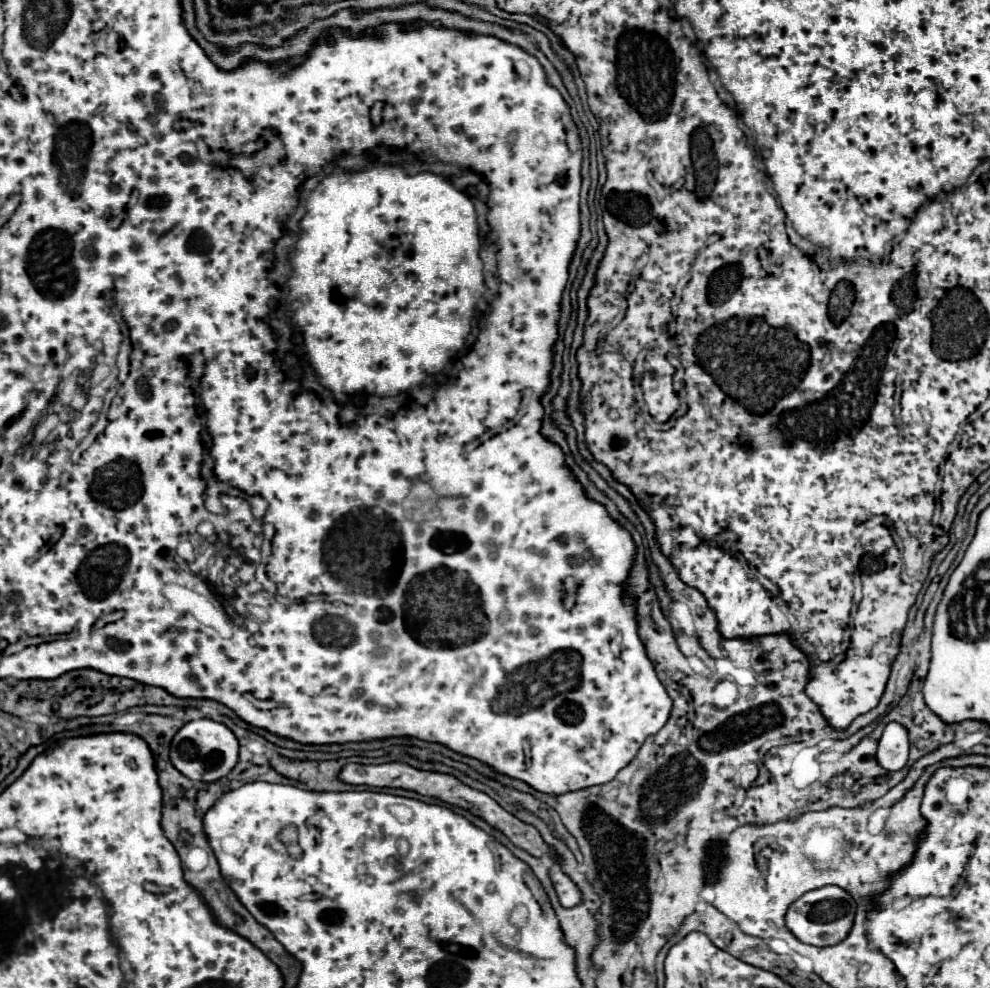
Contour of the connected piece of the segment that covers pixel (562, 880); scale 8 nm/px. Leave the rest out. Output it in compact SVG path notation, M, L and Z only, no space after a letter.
M558 862L552 864L550 868L550 878L554 882L554 888L558 892L558 898L562 902L562 906L570 908L570 906L578 906L582 902L582 892L580 888L570 880L568 874L562 872L562 866Z

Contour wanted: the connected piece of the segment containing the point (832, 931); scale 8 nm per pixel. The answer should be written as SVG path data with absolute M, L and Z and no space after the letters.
M824 886L818 890L810 890L802 894L798 900L794 900L784 916L786 928L804 944L812 946L832 946L842 942L846 934L850 932L852 920L854 920L856 904L848 896L848 892L838 890L838 886Z

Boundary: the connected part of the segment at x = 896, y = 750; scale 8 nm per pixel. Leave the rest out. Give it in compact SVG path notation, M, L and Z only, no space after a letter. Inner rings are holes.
M890 722L878 744L878 762L886 770L902 770L908 762L908 734L902 724Z

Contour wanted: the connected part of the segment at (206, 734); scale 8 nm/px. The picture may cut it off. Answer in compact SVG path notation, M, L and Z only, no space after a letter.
M202 718L186 722L172 738L170 760L186 778L198 782L216 782L226 776L238 762L238 740L224 724Z

